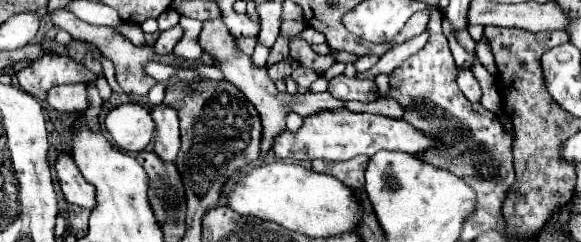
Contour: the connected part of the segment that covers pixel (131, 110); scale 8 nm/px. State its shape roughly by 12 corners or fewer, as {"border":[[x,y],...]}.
{"border":[[140,104],[110,110],[104,124],[112,142],[144,150],[156,132],[150,110]]}

